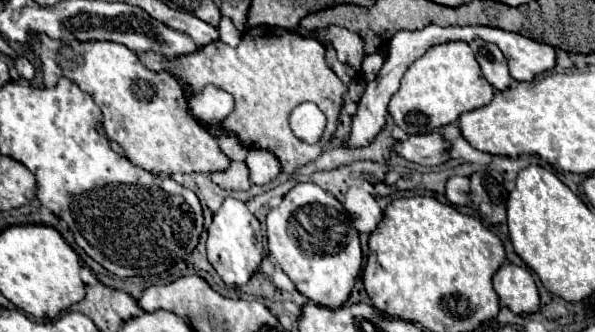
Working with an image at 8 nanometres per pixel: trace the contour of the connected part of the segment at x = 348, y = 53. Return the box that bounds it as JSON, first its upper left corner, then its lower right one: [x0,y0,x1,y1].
[291,26,367,72]

